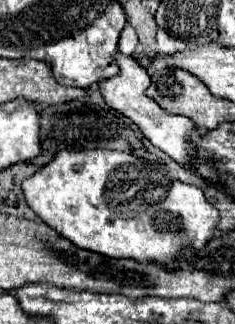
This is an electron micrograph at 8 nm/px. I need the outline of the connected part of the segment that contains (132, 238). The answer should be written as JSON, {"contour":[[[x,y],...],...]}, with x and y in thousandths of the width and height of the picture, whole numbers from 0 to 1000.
{"contour":[[[264,463],[94,562],[94,593],[111,630],[153,654],[153,667],[230,704],[247,728],[298,741],[332,765],[468,796],[672,809],[723,827],[749,821],[749,784],[774,765],[860,765],[902,735],[928,685],[928,648],[911,648],[911,636],[868,611],[851,580],[732,549],[698,506],[621,500],[562,475],[494,475],[485,463]]]}

